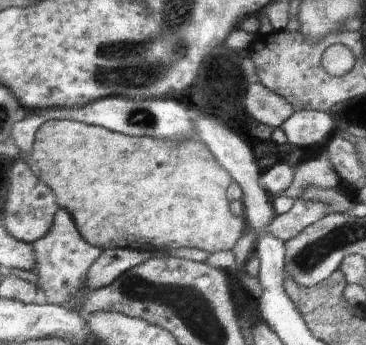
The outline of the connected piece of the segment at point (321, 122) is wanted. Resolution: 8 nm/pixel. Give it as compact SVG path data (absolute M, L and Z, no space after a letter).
M302 109L294 111L281 126L290 144L308 148L328 138L335 129L335 122L327 111Z

